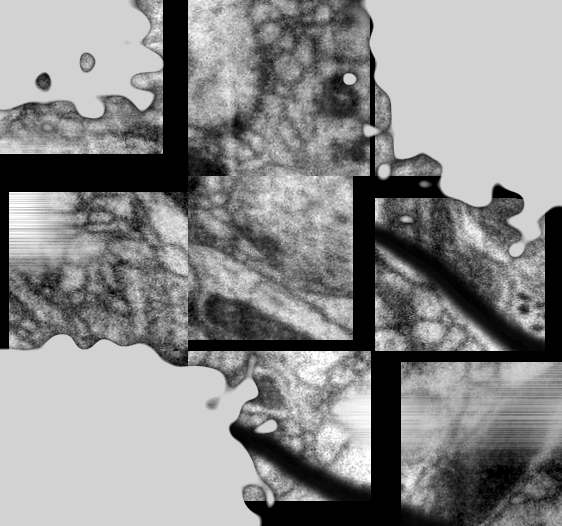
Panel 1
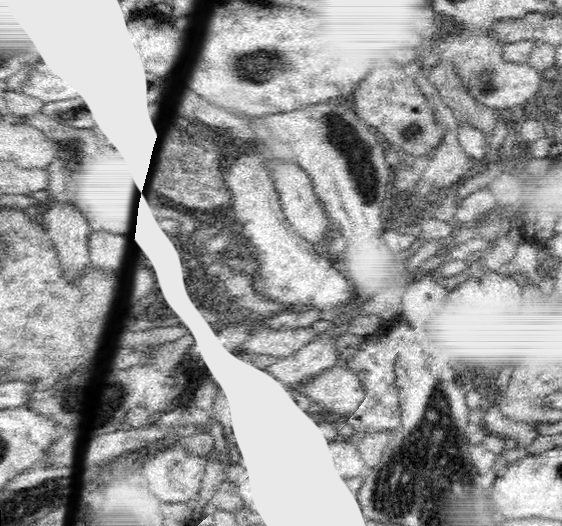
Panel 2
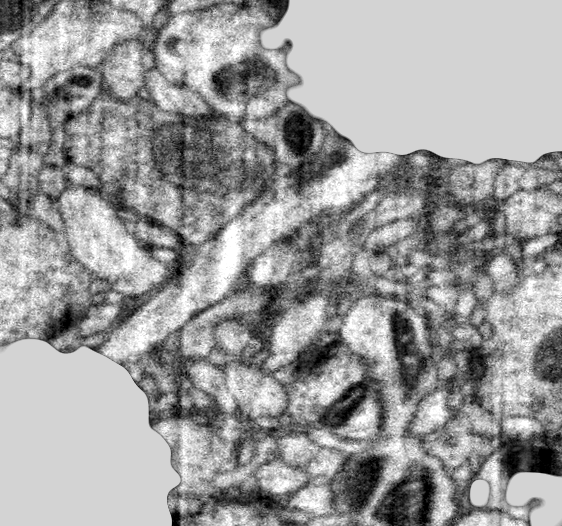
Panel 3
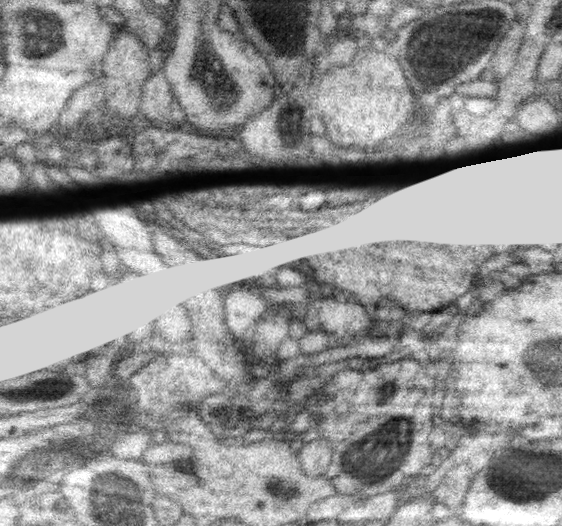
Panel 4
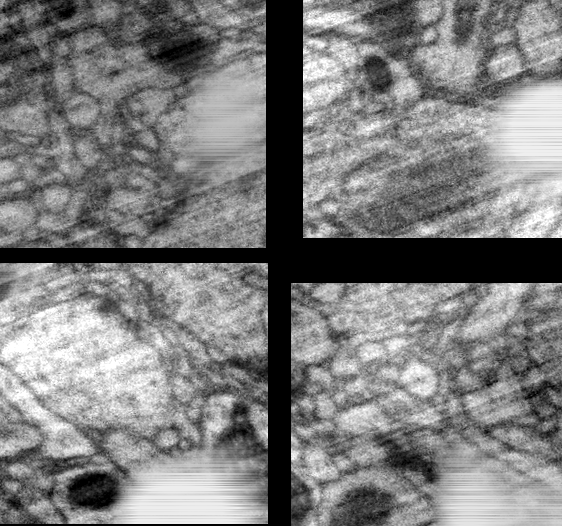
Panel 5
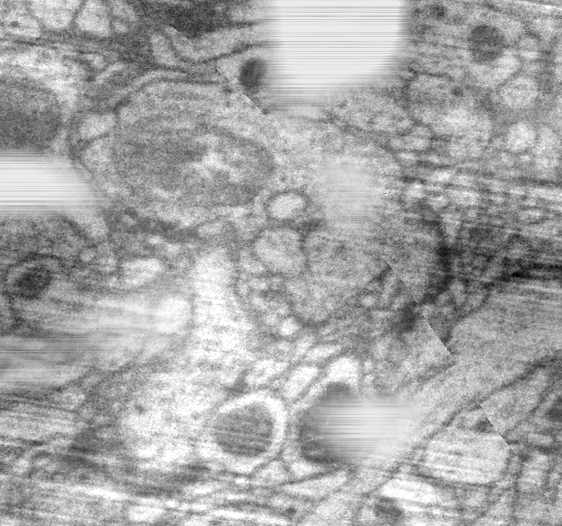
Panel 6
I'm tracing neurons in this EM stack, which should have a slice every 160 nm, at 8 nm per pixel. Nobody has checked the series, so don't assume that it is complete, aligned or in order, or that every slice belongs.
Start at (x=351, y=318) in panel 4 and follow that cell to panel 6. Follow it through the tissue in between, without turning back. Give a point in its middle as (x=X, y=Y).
(x=278, y=250)

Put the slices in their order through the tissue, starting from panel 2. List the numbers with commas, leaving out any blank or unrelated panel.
2, 3, 1, 4, 5, 6

